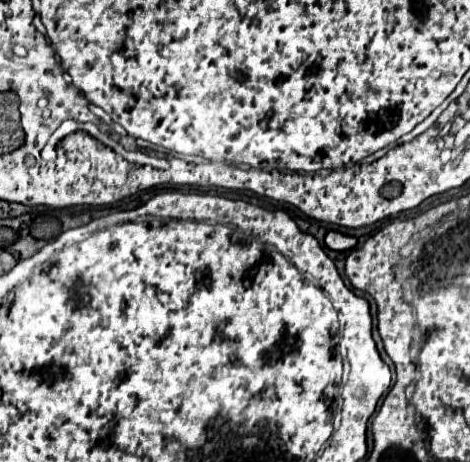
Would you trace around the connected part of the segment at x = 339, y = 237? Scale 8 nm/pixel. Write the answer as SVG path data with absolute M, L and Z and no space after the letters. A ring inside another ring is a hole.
M328 231L324 243L326 243L326 247L330 247L334 251L348 251L348 249L356 247L358 239L352 237L352 235L344 235L340 231Z

